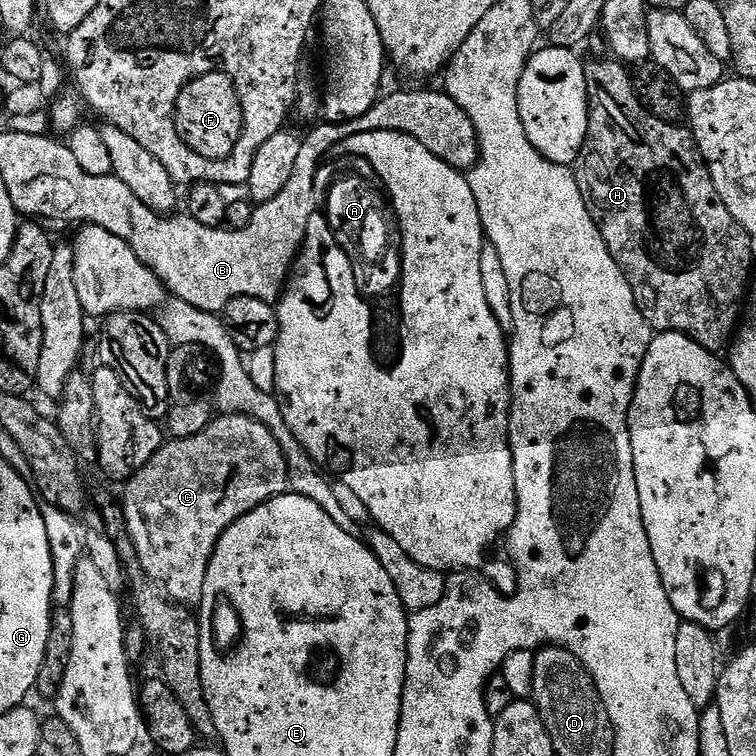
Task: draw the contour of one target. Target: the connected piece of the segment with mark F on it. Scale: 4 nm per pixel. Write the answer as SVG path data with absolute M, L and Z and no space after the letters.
M206 72L187 81L173 101L174 126L179 138L200 160L224 160L233 152L244 129L241 100L233 80L224 72Z

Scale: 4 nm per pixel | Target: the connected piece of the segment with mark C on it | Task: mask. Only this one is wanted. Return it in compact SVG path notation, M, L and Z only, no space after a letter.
M220 414L213 419L209 428L202 430L202 434L194 434L194 438L186 438L185 440L169 439L164 447L156 451L154 458L150 458L150 462L146 462L146 466L142 466L142 470L138 470L135 476L127 481L126 487L128 487L128 489L124 492L122 511L126 521L128 535L131 536L134 546L136 547L138 558L142 562L142 570L146 570L148 576L159 578L162 581L163 591L175 604L196 606L204 599L206 570L210 566L210 558L214 554L214 550L218 546L222 534L231 524L238 518L242 518L250 510L262 506L268 500L273 500L276 496L285 495L285 493L289 491L288 467L286 466L284 452L278 446L274 434L270 434L270 430L265 424L249 416Z

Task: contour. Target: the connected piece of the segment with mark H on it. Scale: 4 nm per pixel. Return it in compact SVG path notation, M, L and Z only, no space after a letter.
M606 58L593 59L593 64L589 63L584 70L588 87L588 133L584 139L580 156L575 162L574 171L578 190L582 190L582 198L586 202L586 210L590 210L614 262L618 262L628 284L632 287L636 304L640 308L640 313L644 315L644 323L657 333L681 332L683 336L689 336L691 340L701 344L706 351L723 353L723 348L725 351L729 347L742 316L742 305L746 300L744 291L747 290L748 279L752 276L753 237L749 236L744 227L737 222L734 214L730 214L730 210L726 210L691 131L680 124L662 122L657 116L650 114L644 103L636 97L636 88L632 84L629 69L615 58L604 59Z

